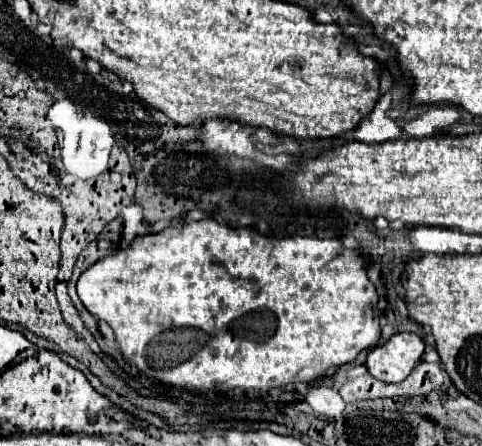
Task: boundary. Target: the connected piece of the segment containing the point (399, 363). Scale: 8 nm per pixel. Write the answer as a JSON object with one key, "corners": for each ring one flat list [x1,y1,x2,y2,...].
{"corners":[[393,334,385,344,375,346,367,354,365,366,381,382,403,382,421,360,423,350,425,344,417,334]]}

